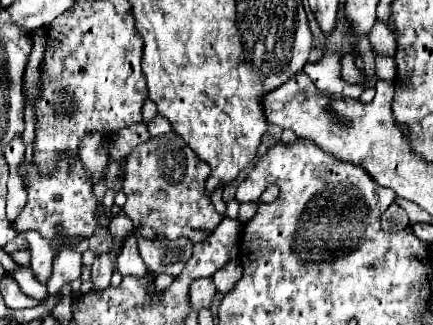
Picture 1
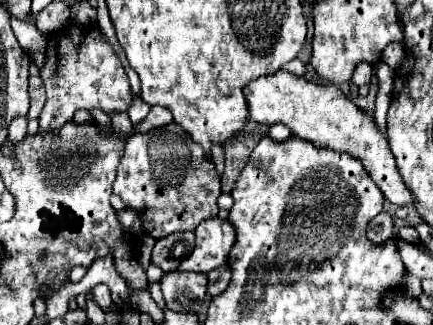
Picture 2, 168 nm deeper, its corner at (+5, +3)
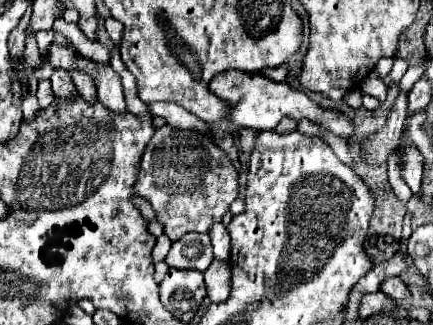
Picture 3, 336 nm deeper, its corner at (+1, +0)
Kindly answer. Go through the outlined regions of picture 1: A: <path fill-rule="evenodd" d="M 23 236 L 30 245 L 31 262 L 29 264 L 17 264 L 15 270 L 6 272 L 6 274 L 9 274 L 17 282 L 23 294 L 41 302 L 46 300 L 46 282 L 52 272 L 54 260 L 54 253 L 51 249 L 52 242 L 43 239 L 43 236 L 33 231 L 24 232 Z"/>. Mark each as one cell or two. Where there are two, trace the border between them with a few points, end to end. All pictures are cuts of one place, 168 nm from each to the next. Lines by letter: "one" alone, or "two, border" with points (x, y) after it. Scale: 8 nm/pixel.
A: two, border (30, 263), (29, 267), (34, 275), (45, 285)

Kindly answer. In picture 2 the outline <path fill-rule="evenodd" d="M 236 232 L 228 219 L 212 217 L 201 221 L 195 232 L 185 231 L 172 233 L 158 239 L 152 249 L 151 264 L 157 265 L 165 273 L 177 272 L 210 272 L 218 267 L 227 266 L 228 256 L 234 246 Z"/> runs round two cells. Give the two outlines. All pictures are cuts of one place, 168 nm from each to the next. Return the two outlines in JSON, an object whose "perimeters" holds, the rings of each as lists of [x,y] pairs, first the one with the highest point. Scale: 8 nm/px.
{"perimeters":[[[[212,217],[201,221],[195,229],[195,247],[179,264],[177,272],[210,272],[227,266],[236,232],[228,219]]],[[[195,232],[172,233],[168,237],[161,237],[155,244],[151,264],[161,268],[164,274],[171,273],[192,253],[195,247]]]]}

